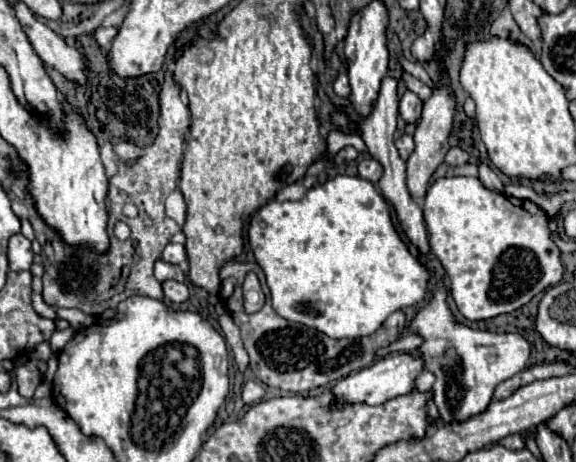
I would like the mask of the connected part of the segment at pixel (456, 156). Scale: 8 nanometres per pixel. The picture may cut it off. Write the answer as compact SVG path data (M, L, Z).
M452 147L446 153L446 163L450 163L450 165L464 165L468 159L470 159L470 155L462 147Z

